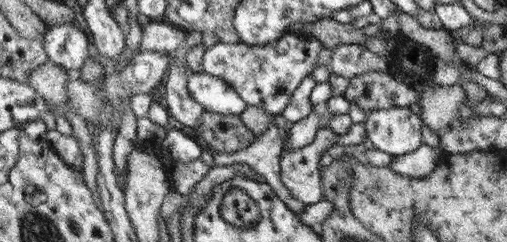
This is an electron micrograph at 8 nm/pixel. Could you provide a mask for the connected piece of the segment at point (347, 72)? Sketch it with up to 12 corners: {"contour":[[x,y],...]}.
{"contour":[[361,44],[333,49],[331,75],[351,80],[386,70],[385,58]]}

